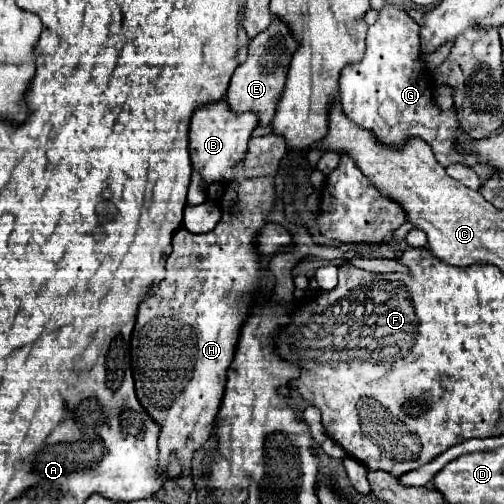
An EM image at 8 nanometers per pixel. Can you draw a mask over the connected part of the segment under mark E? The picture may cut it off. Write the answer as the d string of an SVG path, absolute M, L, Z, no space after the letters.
M274 16L272 26L268 26L262 34L258 34L250 46L248 46L248 58L244 64L240 64L230 80L226 100L230 102L230 108L236 112L254 110L258 114L260 124L270 124L276 112L276 106L282 98L286 74L290 60L298 48L298 42L286 22L282 22L278 16Z

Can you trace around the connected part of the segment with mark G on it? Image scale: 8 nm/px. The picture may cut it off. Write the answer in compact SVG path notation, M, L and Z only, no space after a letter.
M386 4L378 12L376 24L368 28L366 54L360 62L348 64L340 74L340 102L344 114L362 128L368 128L384 144L402 144L410 136L418 136L432 146L436 160L446 168L454 162L474 166L474 156L462 156L454 150L458 136L458 120L454 110L440 110L432 100L432 84L422 66L420 26L400 8Z

